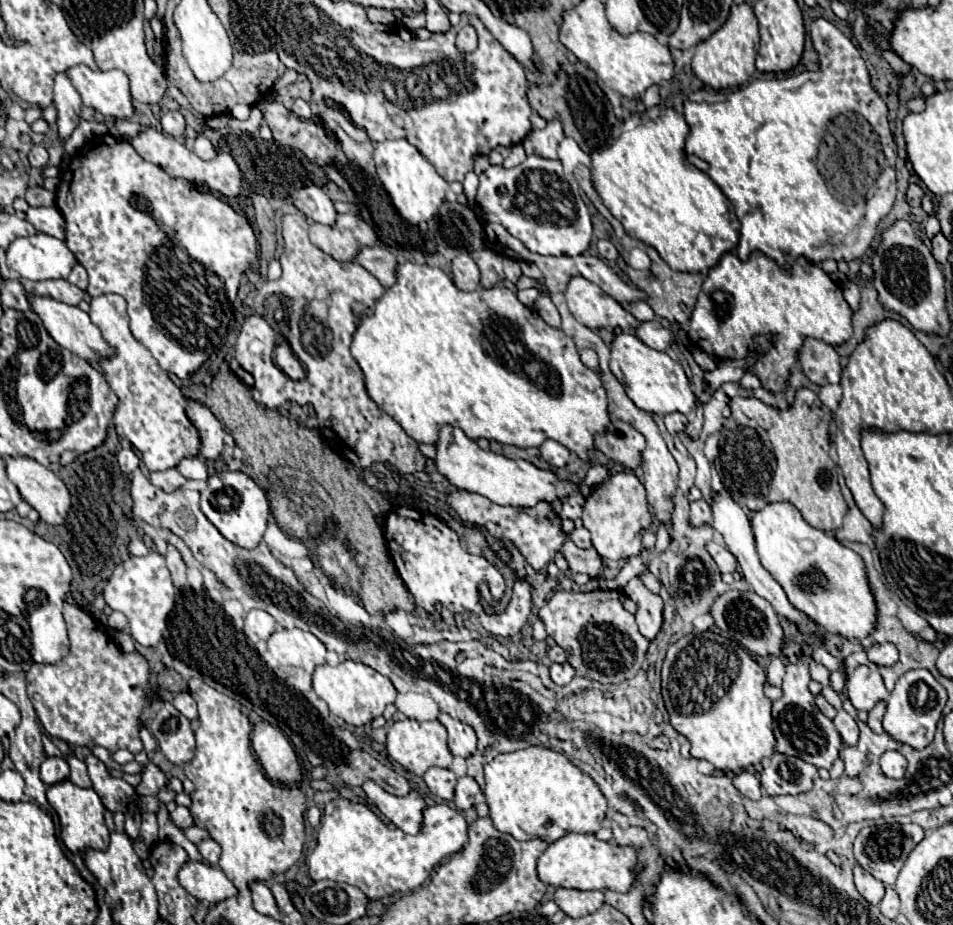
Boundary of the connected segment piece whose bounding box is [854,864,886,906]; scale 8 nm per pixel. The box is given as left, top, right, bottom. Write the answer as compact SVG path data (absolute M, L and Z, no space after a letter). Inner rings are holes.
M858 864L854 866L854 884L858 888L858 892L874 906L880 904L880 900L884 898L884 884L880 880L876 880L872 874L868 874L866 870L862 870Z

